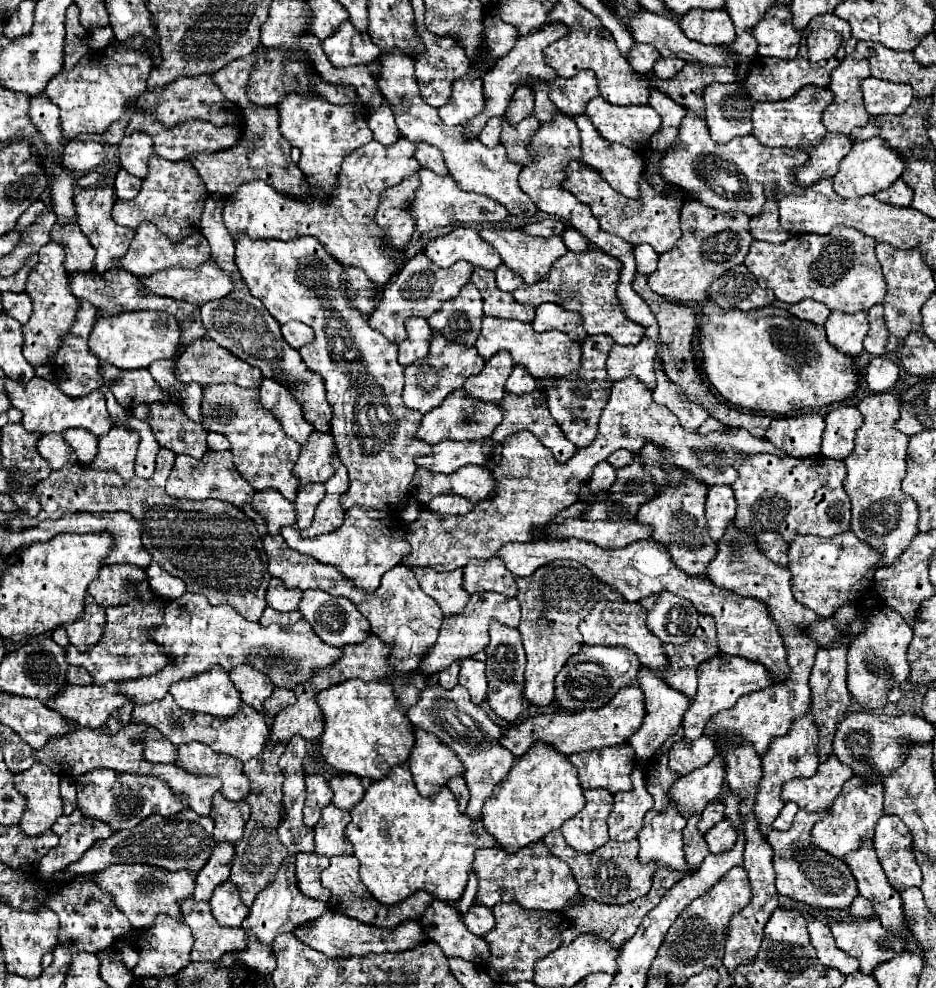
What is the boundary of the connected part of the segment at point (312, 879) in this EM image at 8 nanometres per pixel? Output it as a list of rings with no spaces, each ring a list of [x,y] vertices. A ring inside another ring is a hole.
[[[297,853],[295,875],[297,875],[297,885],[303,895],[317,901],[325,901],[325,903],[329,901],[331,893],[319,881],[319,875],[327,865],[329,865],[327,857],[321,857],[315,853]]]

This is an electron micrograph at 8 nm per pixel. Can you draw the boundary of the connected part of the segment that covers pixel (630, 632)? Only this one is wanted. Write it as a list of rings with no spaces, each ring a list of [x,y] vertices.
[[[601,583],[599,587],[601,591],[601,599],[595,603],[593,611],[579,623],[579,631],[583,635],[583,643],[585,645],[613,645],[613,647],[627,647],[631,651],[637,653],[641,665],[649,667],[655,673],[663,673],[667,671],[667,657],[663,653],[663,643],[651,635],[651,631],[647,629],[647,613],[639,603],[629,603],[623,599],[623,595],[619,595],[619,591],[615,591],[613,587],[607,587]]]

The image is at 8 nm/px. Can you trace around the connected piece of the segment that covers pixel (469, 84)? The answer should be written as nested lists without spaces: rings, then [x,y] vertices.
[[[457,79],[449,103],[439,107],[439,117],[445,125],[463,125],[465,121],[479,115],[485,107],[481,79]]]

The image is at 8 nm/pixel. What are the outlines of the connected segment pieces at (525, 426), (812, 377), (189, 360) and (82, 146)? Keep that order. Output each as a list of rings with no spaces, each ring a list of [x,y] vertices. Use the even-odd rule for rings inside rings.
[[[535,389],[533,393],[527,393],[527,395],[505,393],[501,399],[501,409],[503,409],[503,421],[495,427],[495,431],[491,435],[491,439],[495,439],[499,445],[503,445],[505,439],[509,435],[515,435],[517,431],[531,431],[547,449],[551,449],[557,463],[565,463],[575,455],[577,447],[563,435],[559,425],[551,419],[551,413],[547,411],[547,401],[539,389]]]
[[[705,301],[703,313],[699,317],[699,329],[699,347],[703,353],[705,375],[723,399],[735,403],[745,411],[787,415],[797,409],[815,409],[845,401],[857,391],[859,375],[853,359],[849,355],[843,355],[843,351],[835,351],[835,347],[827,343],[827,335],[821,325],[801,321],[787,309],[769,305],[755,311],[725,311],[721,307],[715,307],[713,301]]]
[[[195,339],[191,341],[183,353],[179,353],[177,363],[175,363],[175,375],[179,383],[189,385],[189,383],[199,383],[201,387],[205,385],[215,385],[215,383],[235,383],[239,387],[259,387],[261,385],[261,371],[251,367],[249,363],[243,363],[241,359],[235,359],[235,355],[223,347],[219,347],[213,339]]]
[[[71,141],[63,149],[61,163],[63,167],[71,167],[75,173],[89,171],[97,167],[105,159],[105,149],[101,143],[95,141]]]

